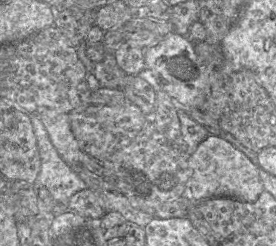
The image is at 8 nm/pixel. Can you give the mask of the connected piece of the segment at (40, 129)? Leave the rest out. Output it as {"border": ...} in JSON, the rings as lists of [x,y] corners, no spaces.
{"border":[[[27,110],[25,114],[30,117],[41,160],[35,185],[45,187],[59,205],[66,205],[74,194],[86,189],[87,185],[60,157],[38,115]]]}

